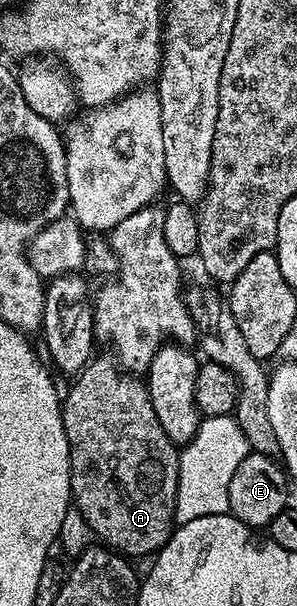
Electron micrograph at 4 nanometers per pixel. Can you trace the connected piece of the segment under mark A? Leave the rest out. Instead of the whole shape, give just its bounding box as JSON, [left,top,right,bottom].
[61,355,180,558]

